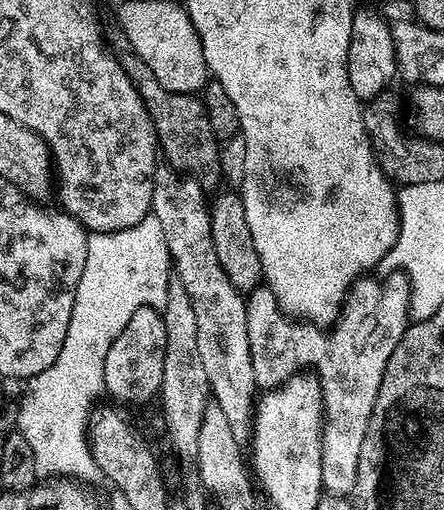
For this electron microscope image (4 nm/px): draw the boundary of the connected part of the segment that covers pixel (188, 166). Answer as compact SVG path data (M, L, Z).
M162 88L148 101L151 120L155 122L155 136L158 148L168 166L176 173L193 180L204 191L218 190L219 185L219 145L207 118L207 109L195 95L169 93Z

